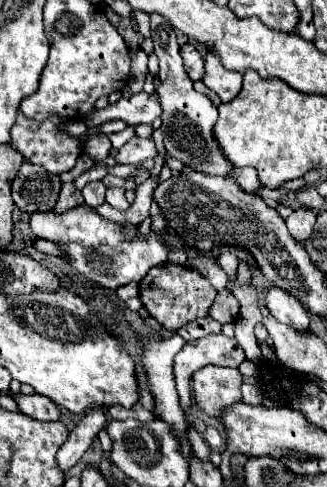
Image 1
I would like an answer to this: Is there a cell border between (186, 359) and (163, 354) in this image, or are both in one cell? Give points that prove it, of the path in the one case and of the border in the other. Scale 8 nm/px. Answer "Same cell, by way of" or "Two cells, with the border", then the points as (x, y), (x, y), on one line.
Two cells, with the border (186, 341), (186, 344), (174, 359), (176, 389), (179, 393), (182, 409), (186, 413)

